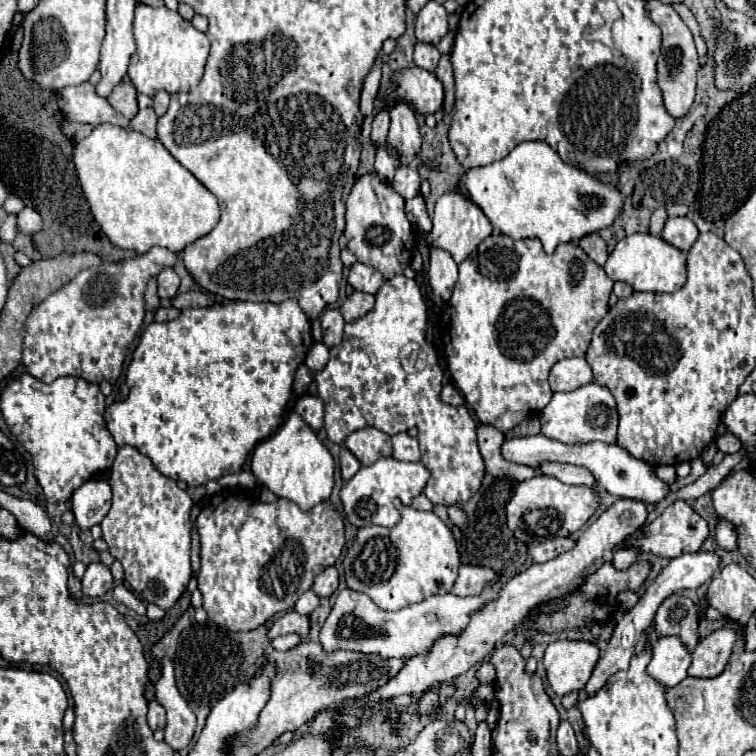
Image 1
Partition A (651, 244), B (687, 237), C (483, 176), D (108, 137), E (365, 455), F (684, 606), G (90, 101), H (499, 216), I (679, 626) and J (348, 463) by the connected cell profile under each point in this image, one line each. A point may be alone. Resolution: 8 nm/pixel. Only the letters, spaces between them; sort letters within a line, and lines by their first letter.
A
B
C H
D
E
F I
G
J

